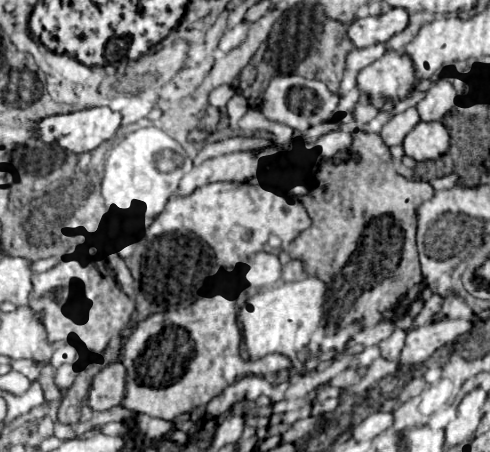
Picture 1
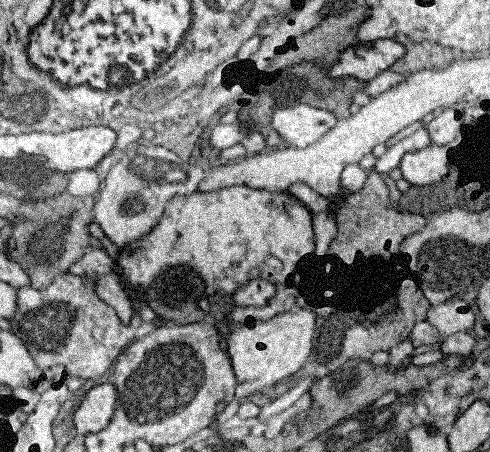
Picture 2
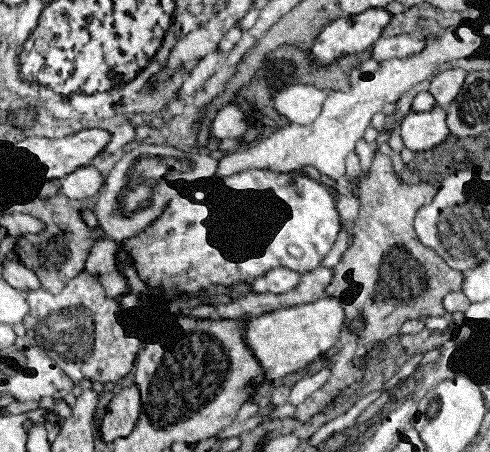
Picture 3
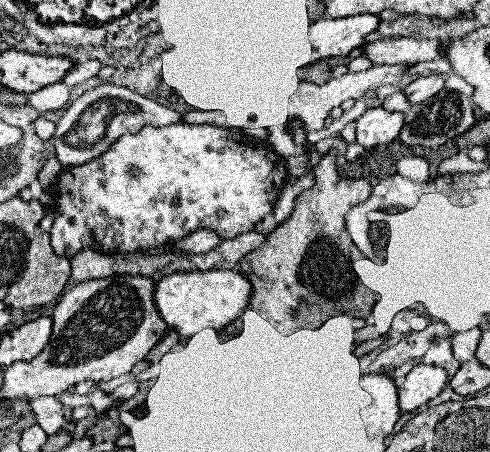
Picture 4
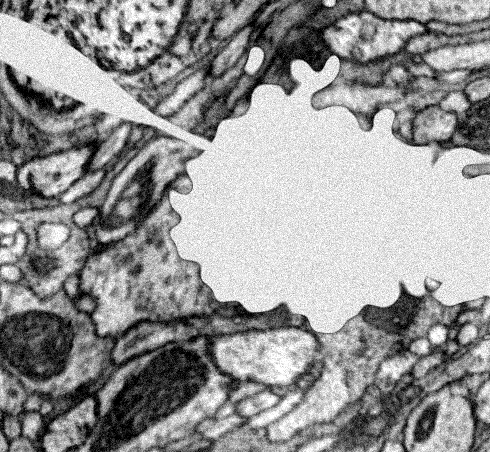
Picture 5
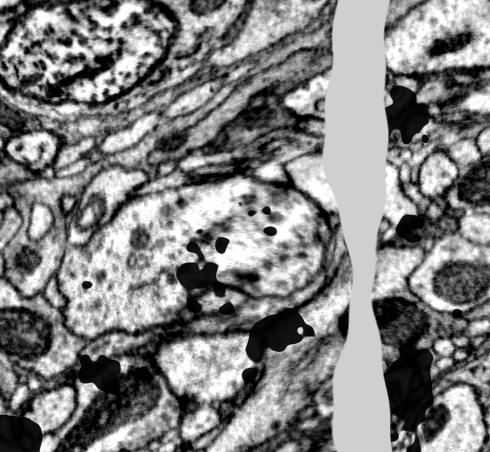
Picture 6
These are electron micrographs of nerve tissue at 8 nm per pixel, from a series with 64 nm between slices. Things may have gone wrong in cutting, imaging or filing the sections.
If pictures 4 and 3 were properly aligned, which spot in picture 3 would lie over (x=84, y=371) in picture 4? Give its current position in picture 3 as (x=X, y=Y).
(x=179, y=435)

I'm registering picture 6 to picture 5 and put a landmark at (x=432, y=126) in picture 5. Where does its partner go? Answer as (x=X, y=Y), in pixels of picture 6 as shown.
(x=436, y=179)

